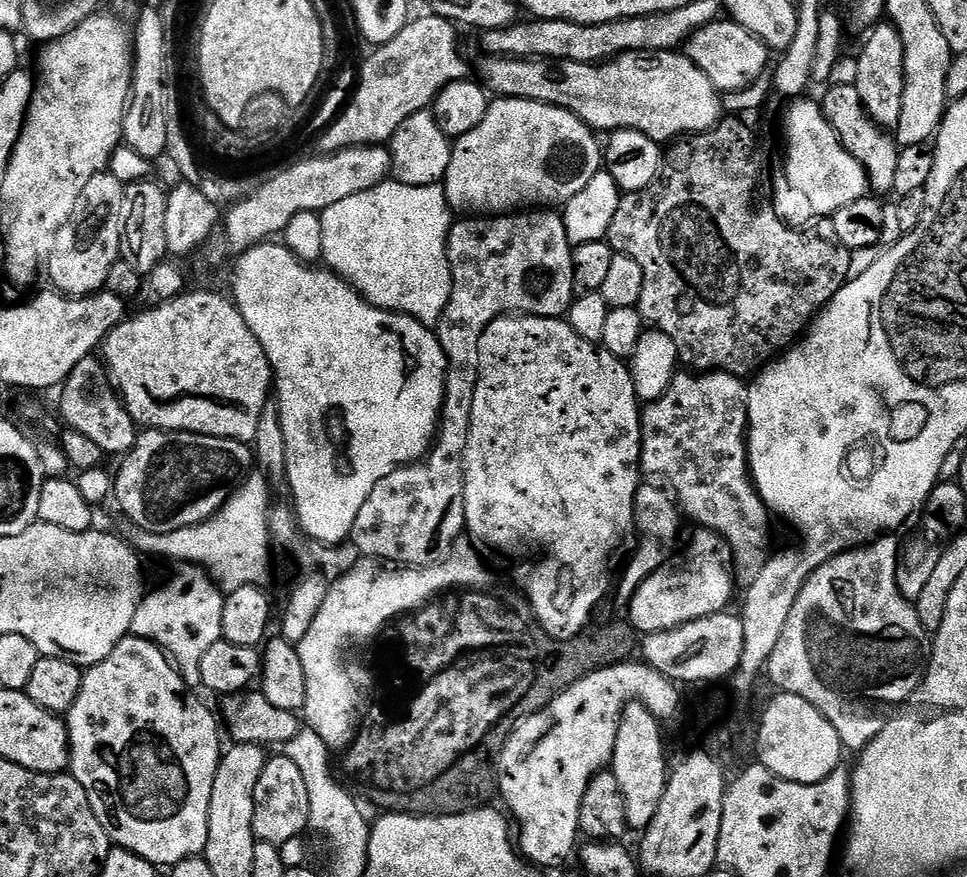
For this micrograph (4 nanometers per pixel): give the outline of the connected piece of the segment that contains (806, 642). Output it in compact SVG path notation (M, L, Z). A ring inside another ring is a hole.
M877 535L872 538L877 538L877 540L870 541L868 548L849 547L839 556L830 558L825 564L818 566L818 570L814 570L814 574L804 583L798 598L794 602L794 610L786 622L786 630L782 630L782 638L778 638L778 646L774 646L774 654L770 654L766 669L766 676L769 676L777 684L776 688L779 691L796 694L816 707L830 722L830 725L834 726L839 738L841 738L843 747L849 753L852 751L852 754L860 753L868 743L874 738L878 738L878 734L882 734L882 730L888 725L893 713L911 698L914 690L918 690L920 684L924 683L924 675L928 673L928 661L932 654L932 640L929 632L922 626L920 615L916 613L915 603L907 600L898 590L898 566L900 565L902 544L897 537L895 540L892 536L895 535Z

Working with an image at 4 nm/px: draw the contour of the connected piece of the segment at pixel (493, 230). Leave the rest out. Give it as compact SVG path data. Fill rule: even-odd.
M521 210L515 214L472 216L471 218L457 219L453 223L452 229L448 231L448 264L452 267L452 289L450 290L450 302L446 306L438 325L440 345L448 359L448 382L444 391L444 409L440 412L438 435L434 441L434 447L423 460L418 460L415 464L405 464L393 468L390 474L386 474L386 478L382 478L378 482L378 486L374 486L374 490L370 490L370 498L366 498L366 502L362 502L362 510L358 510L358 518L352 520L352 535L350 537L350 544L353 544L360 551L361 557L391 562L396 566L427 566L447 556L452 551L452 545L461 539L466 528L464 522L464 515L466 514L466 506L464 505L464 451L470 434L470 410L474 410L474 390L478 386L478 342L482 338L486 326L490 326L490 322L494 322L499 316L505 314L563 317L571 308L573 299L578 292L574 278L574 262L572 261L573 247L568 241L564 217L556 210Z

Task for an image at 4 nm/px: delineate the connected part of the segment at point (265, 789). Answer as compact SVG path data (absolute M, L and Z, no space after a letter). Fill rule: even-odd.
M286 754L265 759L262 778L254 790L254 822L252 829L259 842L277 846L290 842L295 836L303 837L310 828L310 793L306 790L306 778Z

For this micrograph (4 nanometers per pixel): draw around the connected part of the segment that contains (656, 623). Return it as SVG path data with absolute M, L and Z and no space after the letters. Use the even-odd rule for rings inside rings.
M696 526L691 530L693 532L688 537L683 537L675 555L665 560L658 571L651 572L642 586L638 586L630 605L630 623L637 633L674 630L686 622L713 616L729 607L738 579L732 547L709 528Z

